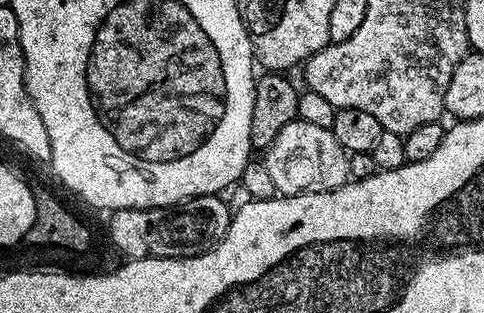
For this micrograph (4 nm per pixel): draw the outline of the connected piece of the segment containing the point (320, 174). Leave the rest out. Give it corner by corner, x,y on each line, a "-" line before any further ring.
297,119
282,127
278,139
263,150
262,160
266,171
270,171
277,194
297,197
300,193
325,193
347,185
349,156
330,129

